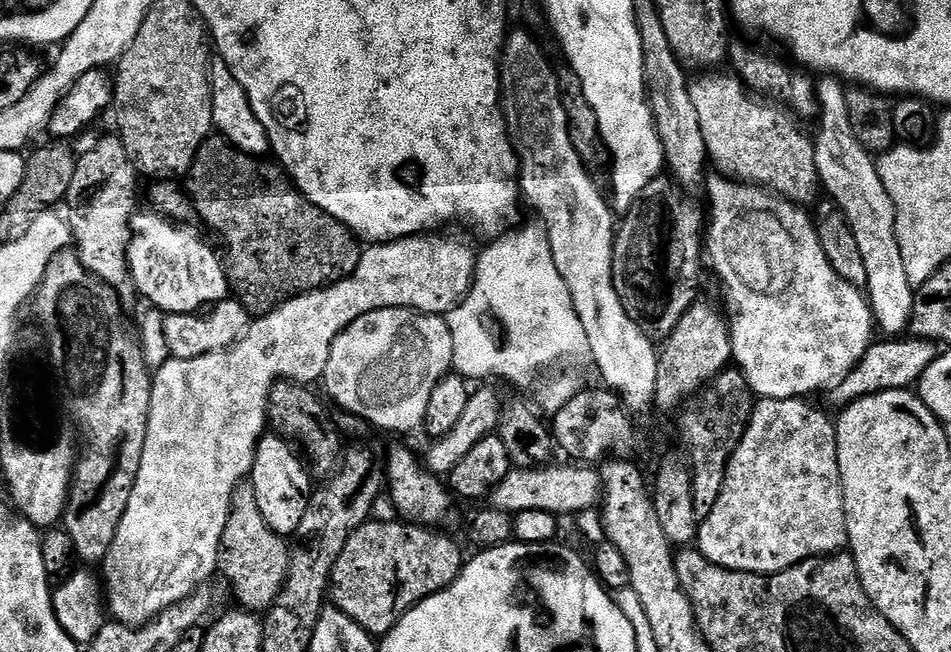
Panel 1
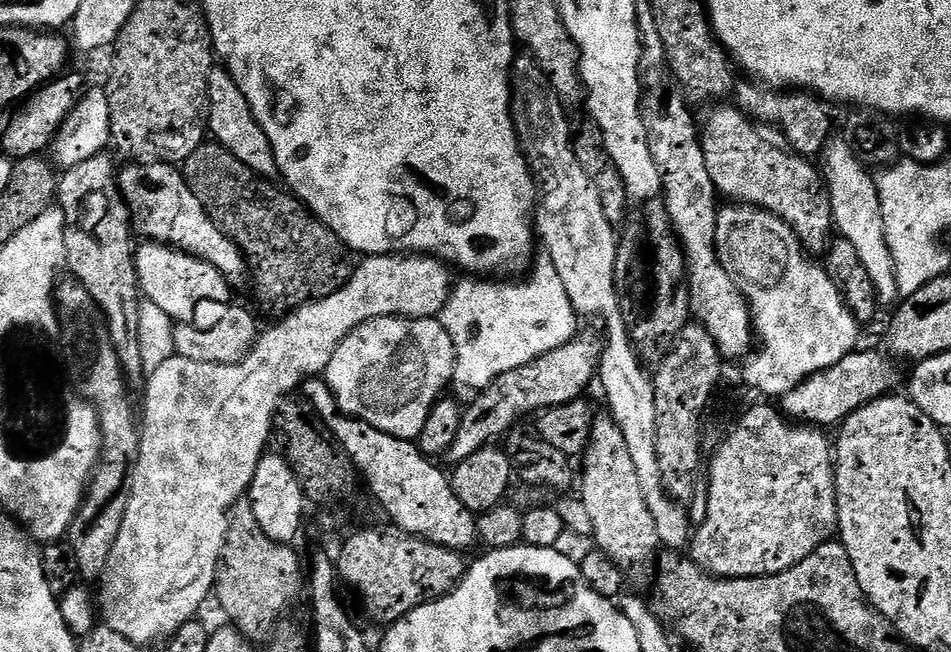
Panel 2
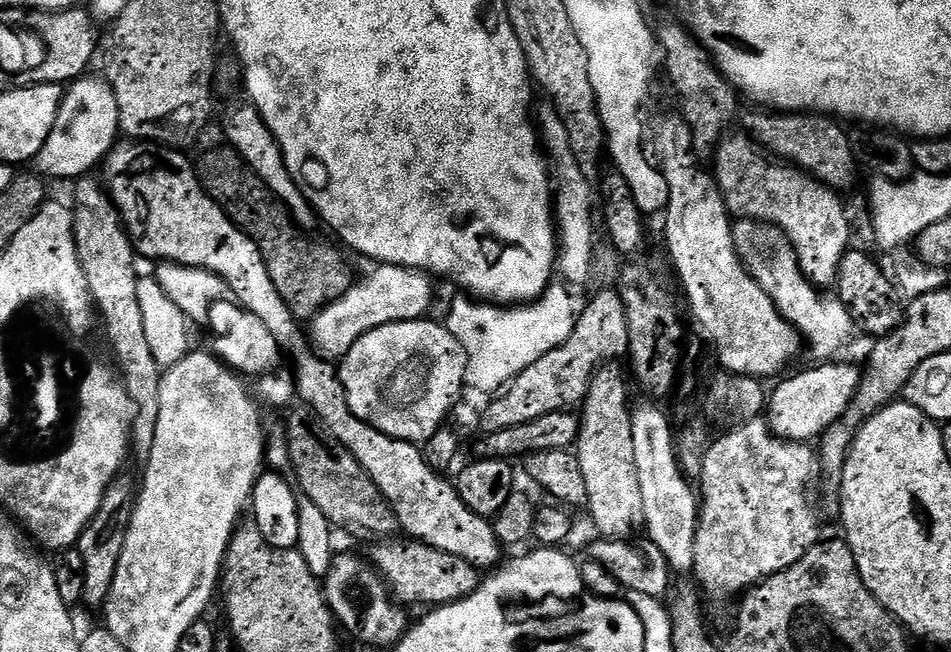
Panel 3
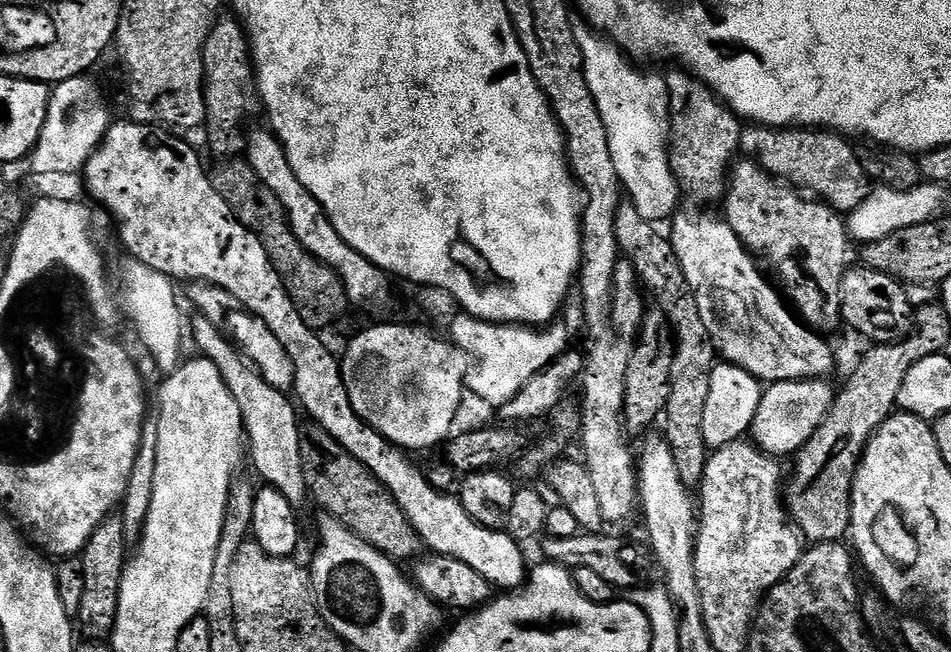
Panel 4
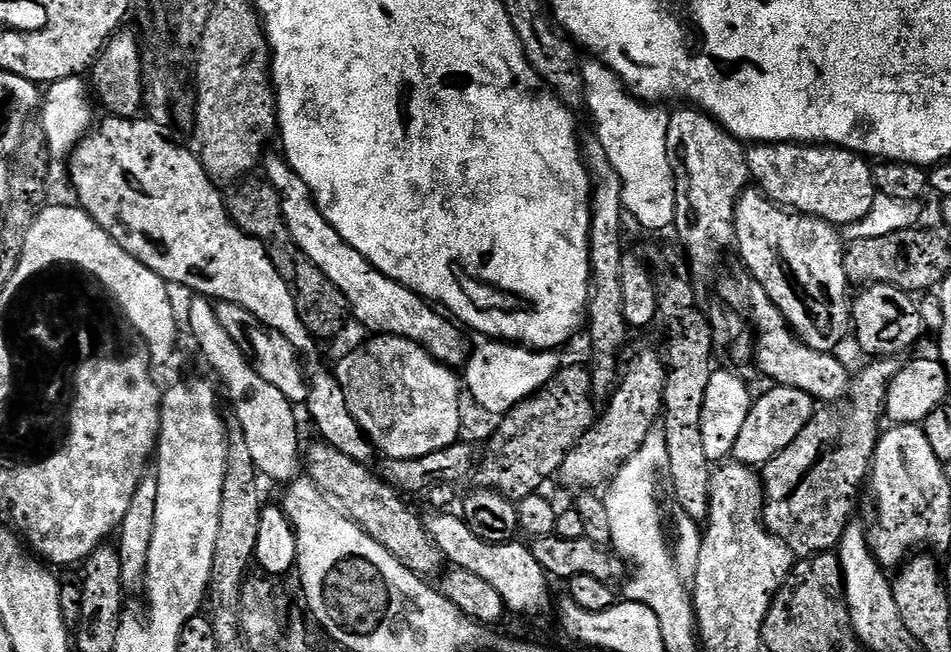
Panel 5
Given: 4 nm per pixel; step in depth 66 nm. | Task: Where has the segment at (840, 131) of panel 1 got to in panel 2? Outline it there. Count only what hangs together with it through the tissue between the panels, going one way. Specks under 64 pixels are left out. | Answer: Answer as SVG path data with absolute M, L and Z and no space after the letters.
M843 138L829 139L822 153L823 160L822 176L828 185L835 231L843 239L849 240L854 245L854 250L858 250L858 258L862 258L862 266L866 266L866 274L870 274L870 282L874 282L876 287L879 303L895 305L900 290L896 281L894 258L886 242L886 226L882 222L882 202L878 198L873 173L857 158L856 152Z

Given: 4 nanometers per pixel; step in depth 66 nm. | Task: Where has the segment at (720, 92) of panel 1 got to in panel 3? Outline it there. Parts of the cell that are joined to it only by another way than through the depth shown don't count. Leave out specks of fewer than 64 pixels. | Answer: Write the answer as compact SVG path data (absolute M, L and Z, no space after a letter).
M739 135L721 139L714 149L714 177L724 196L728 215L736 220L759 220L762 224L773 224L784 232L805 279L817 289L831 289L849 247L848 239L852 236L848 216L836 197L839 195L815 176L769 158L747 135Z

